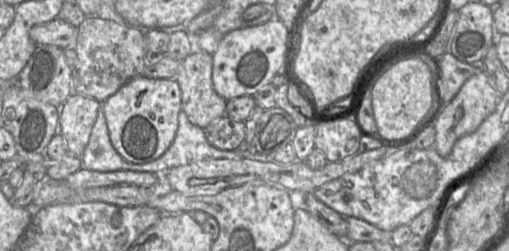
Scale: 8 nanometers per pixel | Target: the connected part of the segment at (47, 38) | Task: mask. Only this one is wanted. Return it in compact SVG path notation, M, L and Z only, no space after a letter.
M57 17L50 22L33 26L29 31L29 36L36 45L54 45L62 50L75 48L78 27Z

